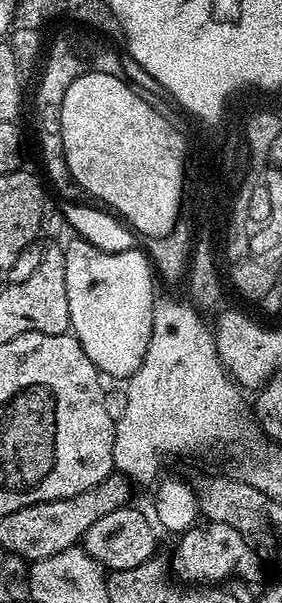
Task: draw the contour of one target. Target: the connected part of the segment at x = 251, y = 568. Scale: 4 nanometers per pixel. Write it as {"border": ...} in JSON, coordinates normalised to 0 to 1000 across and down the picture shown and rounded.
{"border":[[[699,867],[635,886],[631,897],[638,905],[603,922],[603,944],[613,952],[642,950],[656,957],[649,962],[684,972],[752,973],[770,967],[794,967],[805,957],[908,964],[936,950],[936,937],[922,932],[918,920],[890,910],[897,905],[883,892],[816,874],[816,867]]]}

